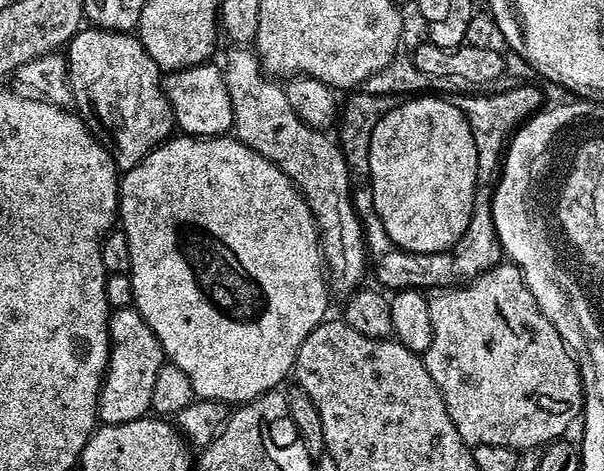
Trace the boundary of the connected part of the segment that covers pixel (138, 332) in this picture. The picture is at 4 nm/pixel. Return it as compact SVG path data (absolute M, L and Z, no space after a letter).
M136 307L115 309L109 315L109 366L97 397L97 420L101 425L131 423L151 410L151 390L159 367L167 358L155 331L147 327Z

